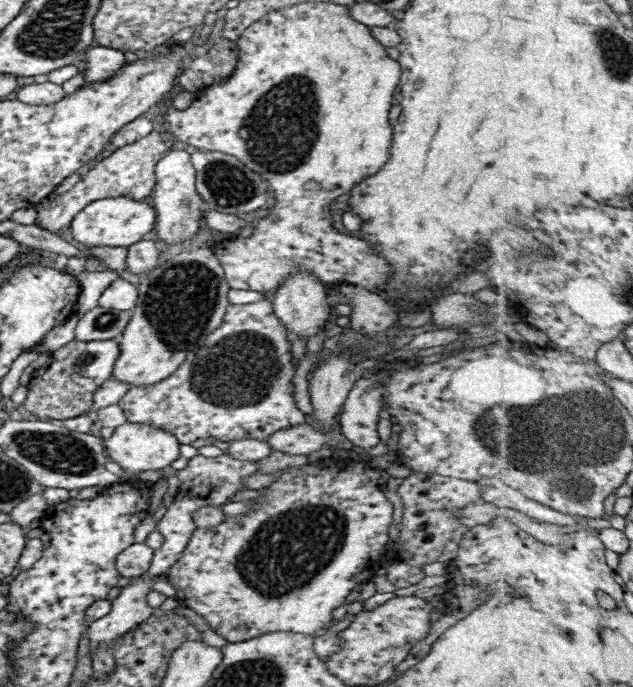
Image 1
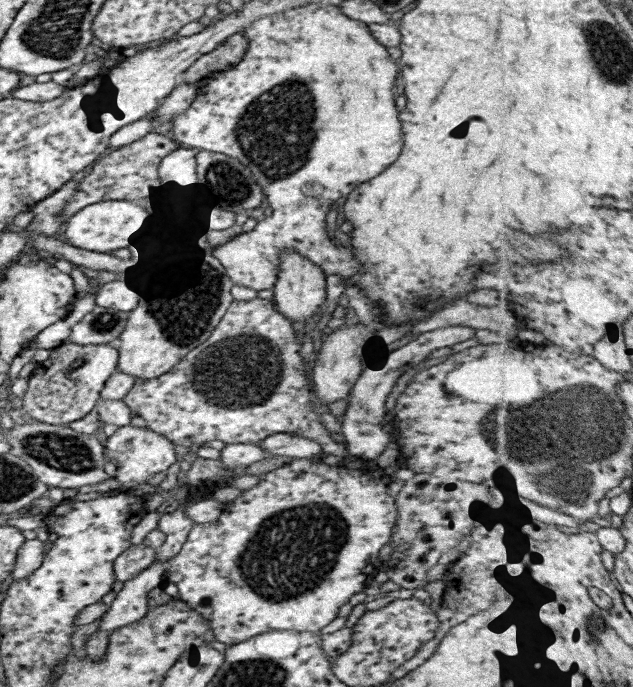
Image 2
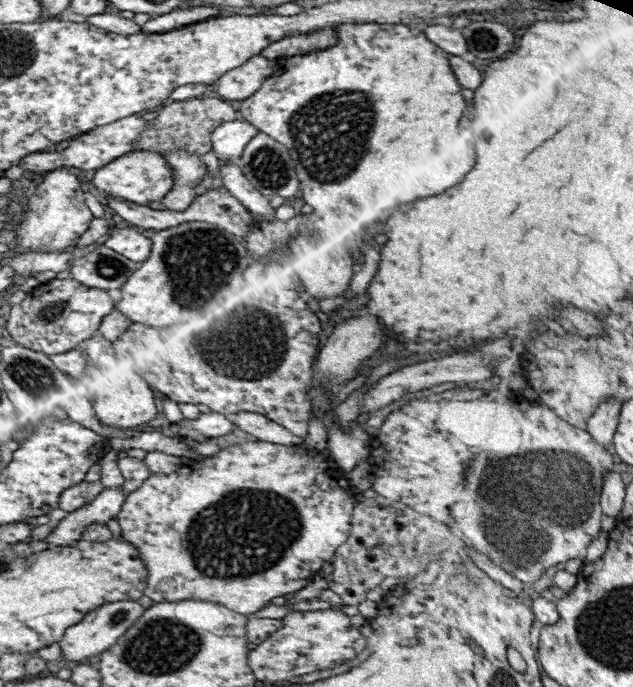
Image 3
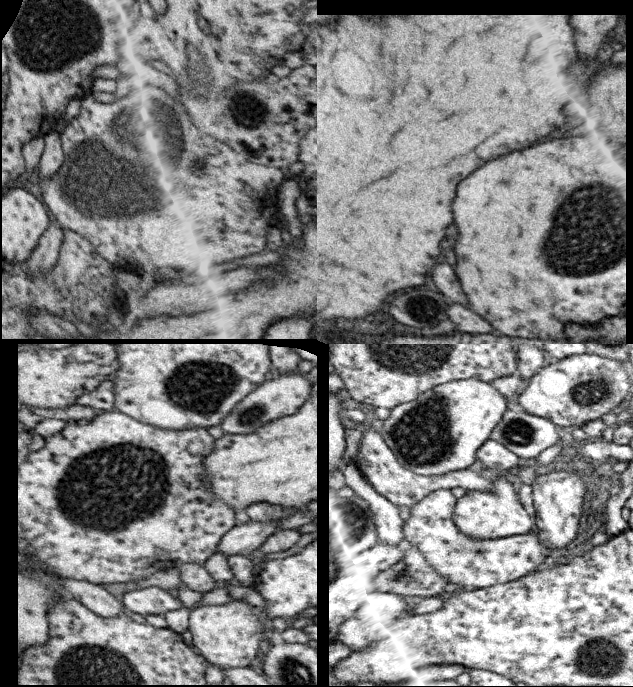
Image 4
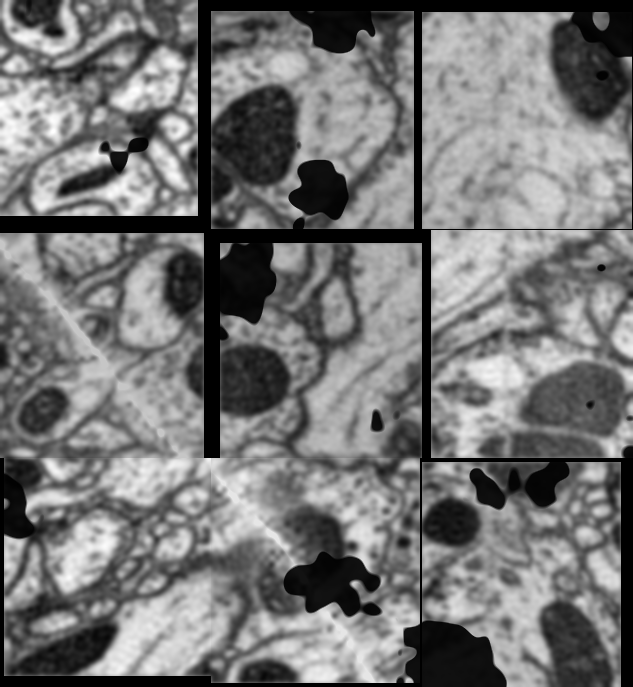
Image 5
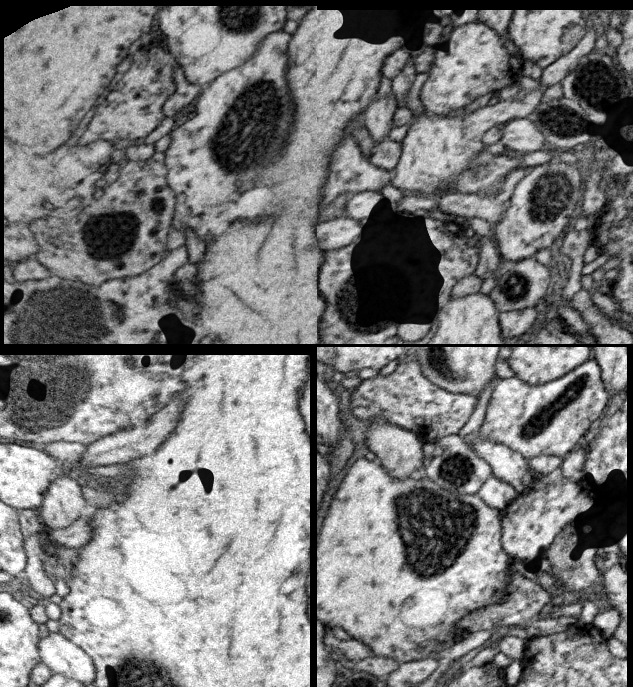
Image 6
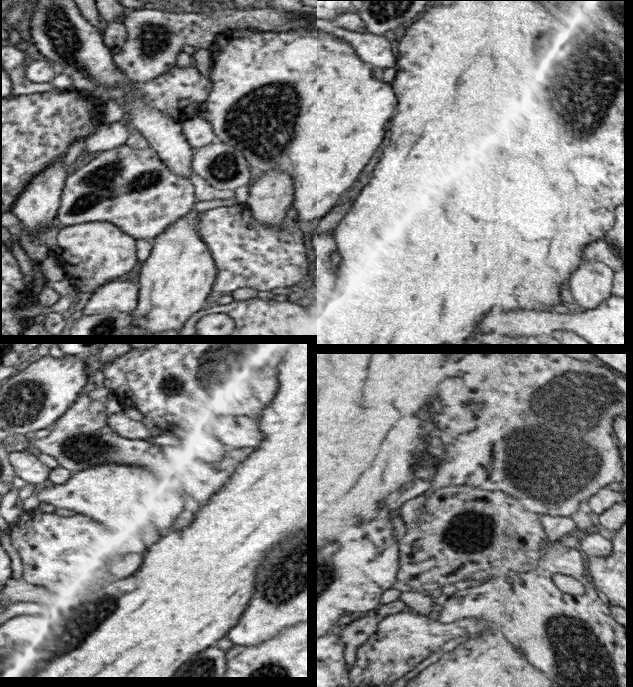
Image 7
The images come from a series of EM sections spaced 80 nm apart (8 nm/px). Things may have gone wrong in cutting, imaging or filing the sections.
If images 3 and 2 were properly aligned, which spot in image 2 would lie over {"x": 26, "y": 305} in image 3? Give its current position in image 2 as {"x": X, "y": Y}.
{"x": 34, "y": 385}

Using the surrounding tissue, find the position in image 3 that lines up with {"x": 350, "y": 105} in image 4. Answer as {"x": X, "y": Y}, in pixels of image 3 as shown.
{"x": 593, "y": 228}

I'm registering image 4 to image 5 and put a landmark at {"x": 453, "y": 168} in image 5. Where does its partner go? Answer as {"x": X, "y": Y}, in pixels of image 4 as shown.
{"x": 428, "y": 133}

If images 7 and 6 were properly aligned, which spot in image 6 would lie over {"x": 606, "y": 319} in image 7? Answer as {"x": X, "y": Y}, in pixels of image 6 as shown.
{"x": 41, "y": 480}

